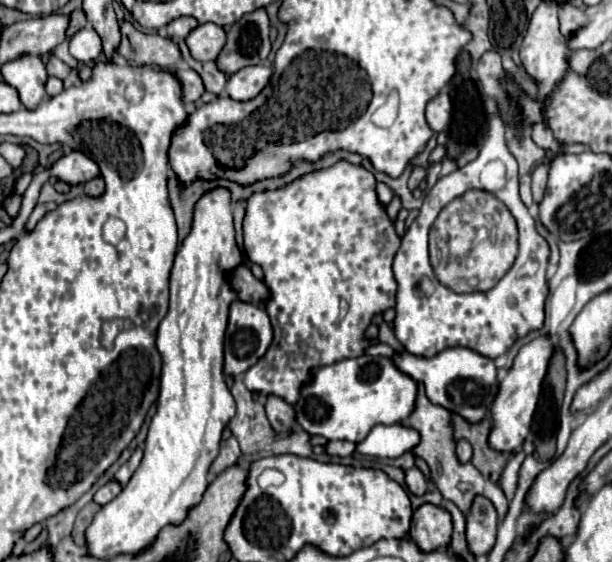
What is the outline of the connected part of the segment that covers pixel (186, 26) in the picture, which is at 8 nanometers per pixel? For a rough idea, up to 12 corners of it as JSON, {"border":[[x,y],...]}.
{"border":[[180,17],[168,25],[168,33],[184,39],[196,27],[196,19]]}

